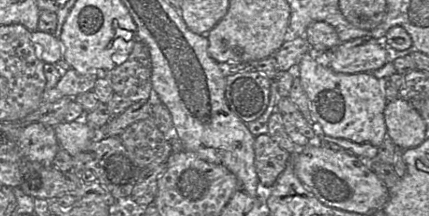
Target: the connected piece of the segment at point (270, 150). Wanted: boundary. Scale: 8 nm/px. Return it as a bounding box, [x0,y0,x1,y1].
[254,134,290,188]

